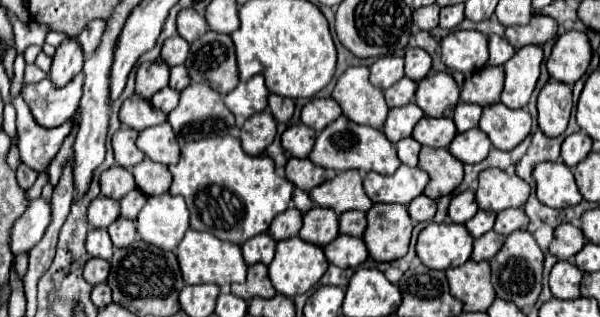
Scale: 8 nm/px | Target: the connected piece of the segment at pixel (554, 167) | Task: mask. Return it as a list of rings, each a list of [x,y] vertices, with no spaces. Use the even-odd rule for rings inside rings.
[[[540,162],[532,176],[536,180],[536,194],[542,204],[550,204],[552,208],[570,208],[582,202],[574,174],[564,162]]]

